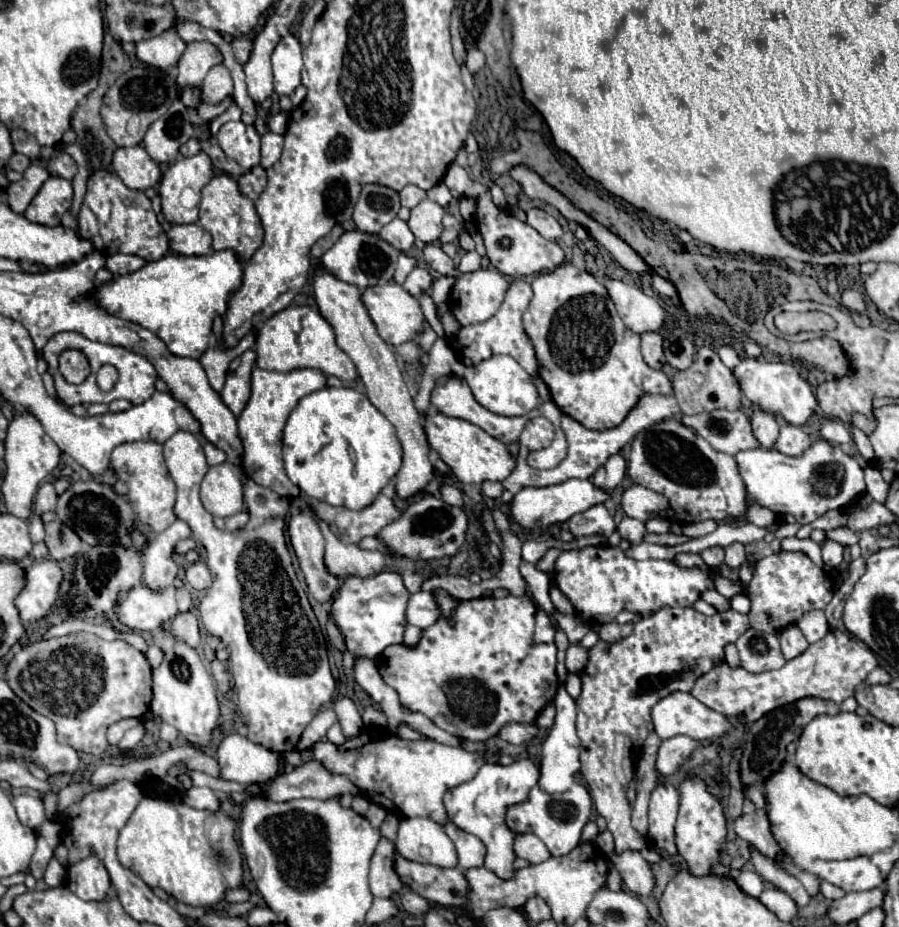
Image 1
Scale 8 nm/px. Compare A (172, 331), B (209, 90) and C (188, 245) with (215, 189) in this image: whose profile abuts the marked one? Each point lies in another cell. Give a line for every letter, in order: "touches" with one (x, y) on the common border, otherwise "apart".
A: touches (230, 250)
B: apart
C: touches (208, 232)

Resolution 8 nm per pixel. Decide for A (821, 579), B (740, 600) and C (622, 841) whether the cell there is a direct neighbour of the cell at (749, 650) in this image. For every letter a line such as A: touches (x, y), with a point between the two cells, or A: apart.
A: touches (763, 631)
B: apart
C: touches (741, 634)

